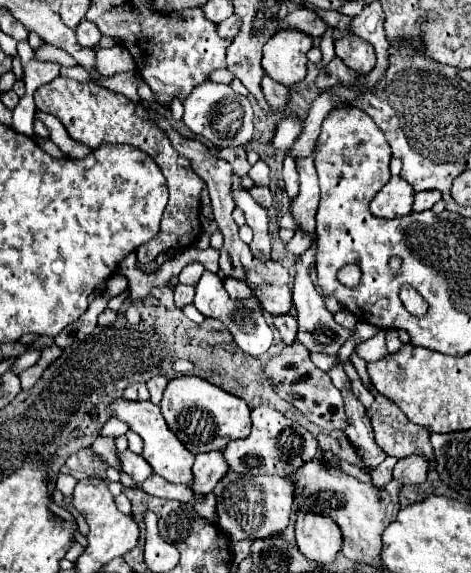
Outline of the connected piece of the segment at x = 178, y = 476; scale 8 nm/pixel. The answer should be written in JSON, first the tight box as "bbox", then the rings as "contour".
{"bbox":[111,400,193,488],"contour":[[[115,400],[111,406],[111,412],[121,418],[123,422],[129,424],[129,428],[139,434],[143,438],[143,458],[151,464],[153,472],[163,476],[169,482],[175,484],[185,484],[191,488],[193,484],[193,474],[191,474],[191,466],[193,466],[193,454],[177,440],[177,436],[167,428],[165,418],[161,416],[159,406],[151,404],[151,402],[131,402],[131,400]]]}

